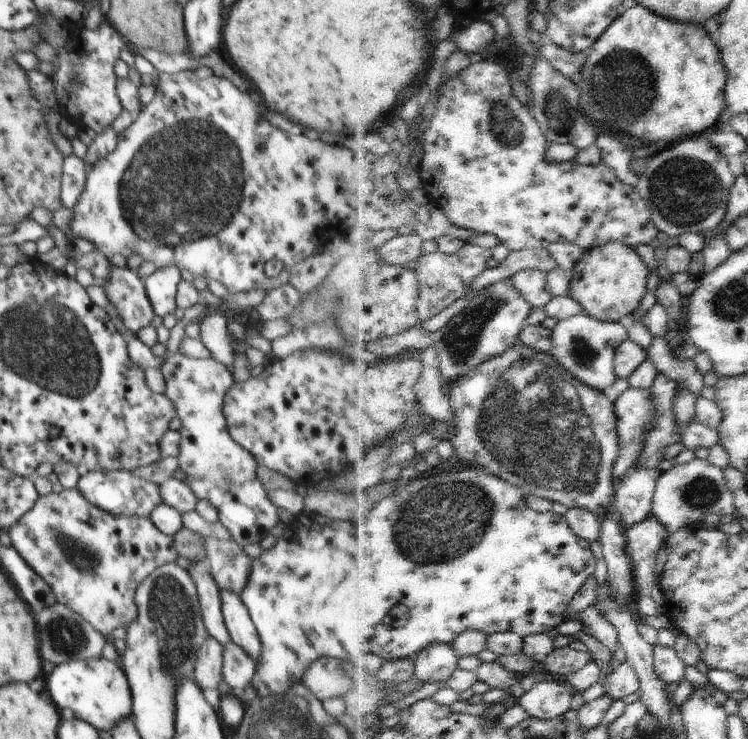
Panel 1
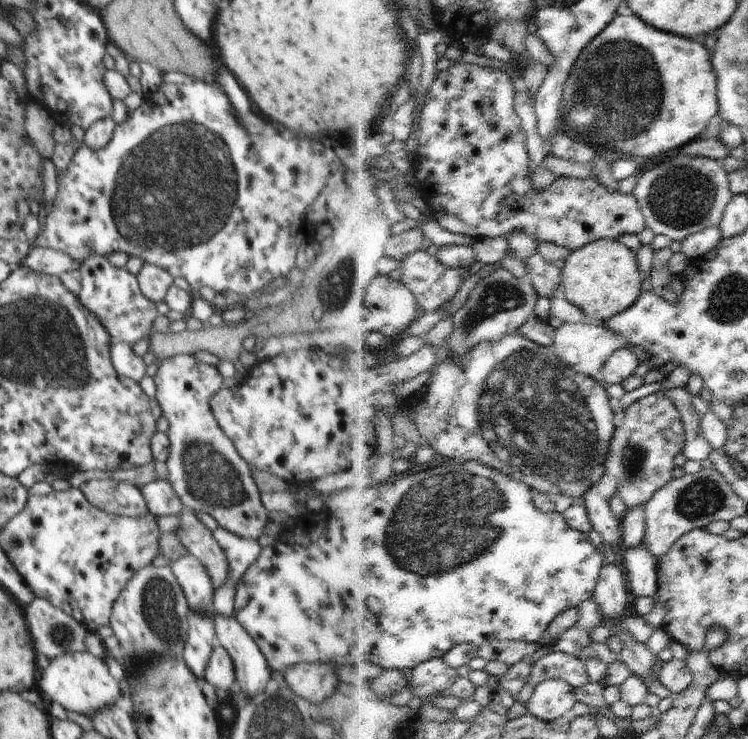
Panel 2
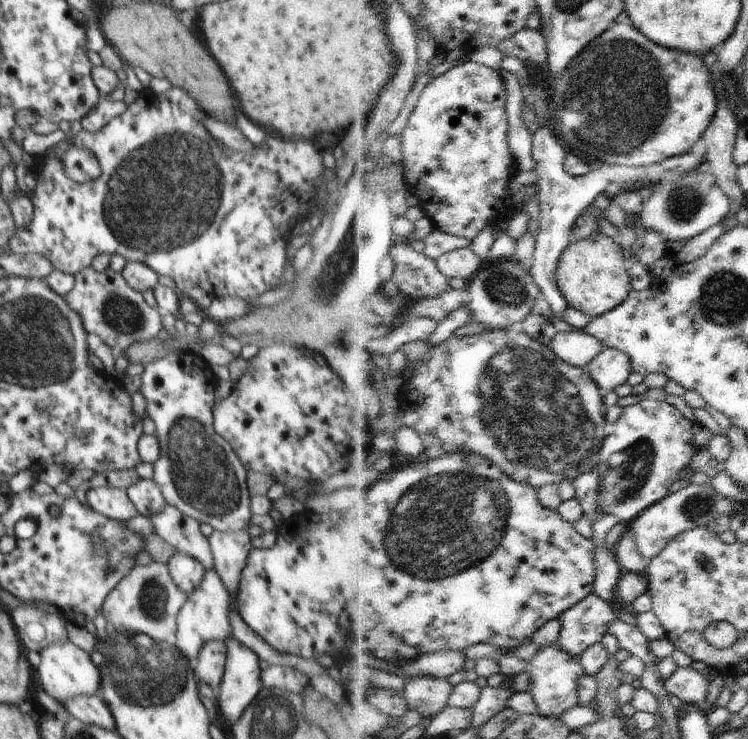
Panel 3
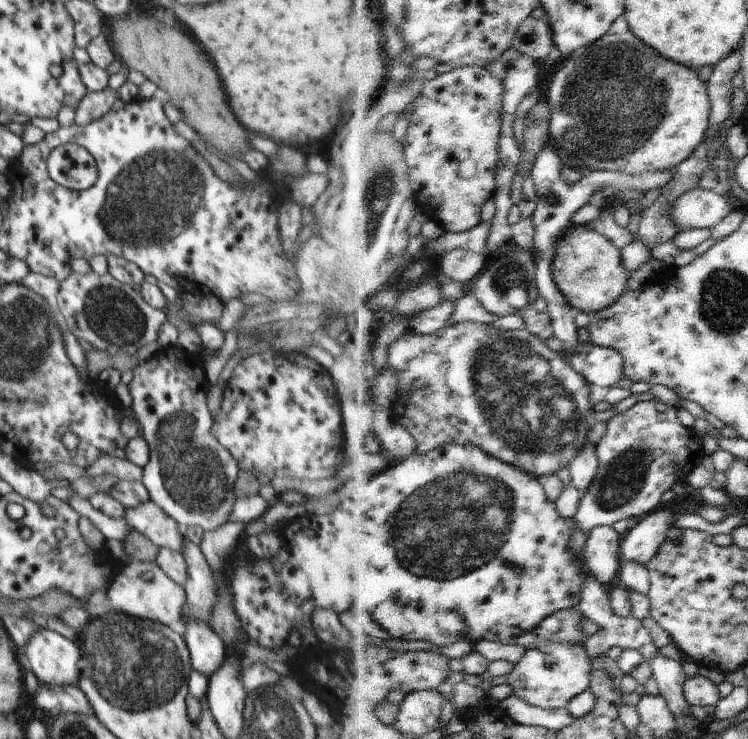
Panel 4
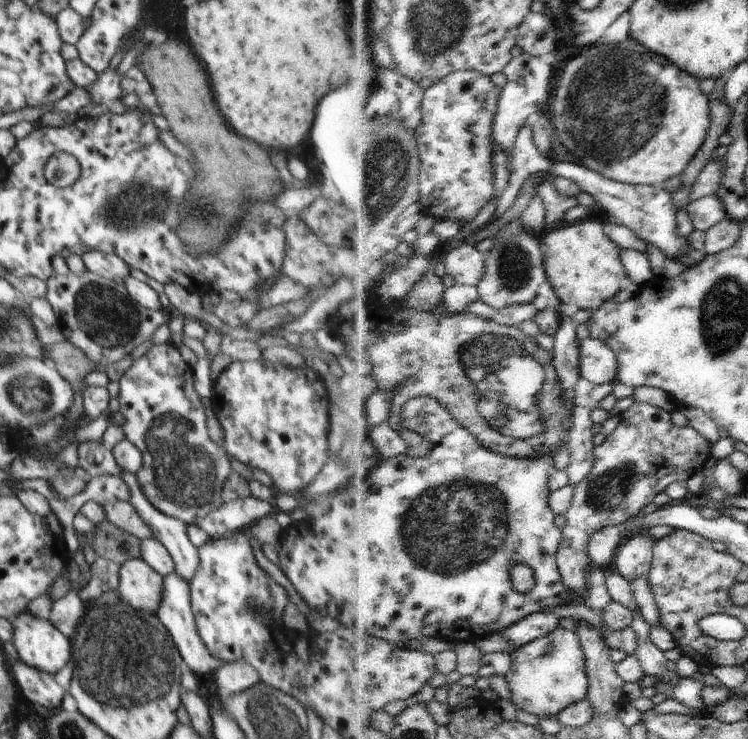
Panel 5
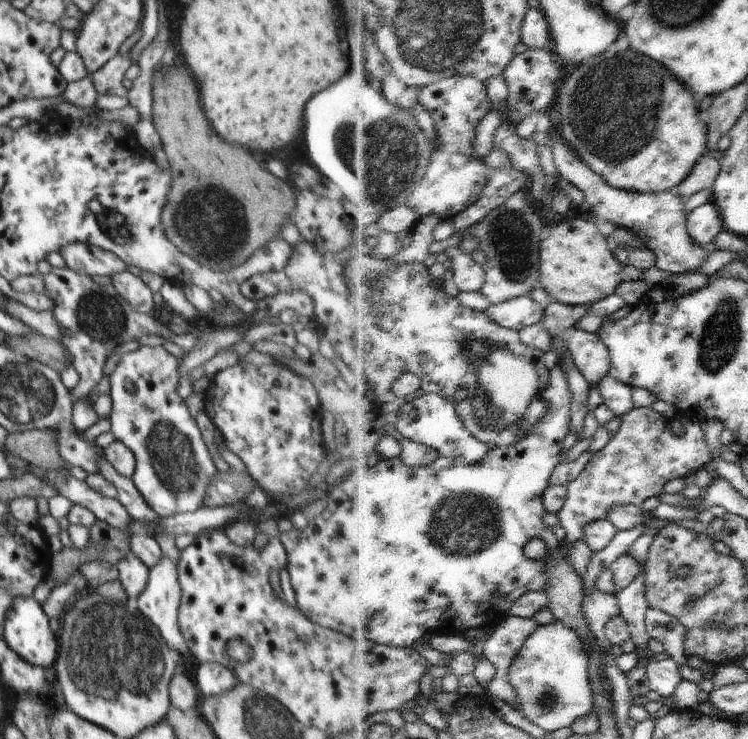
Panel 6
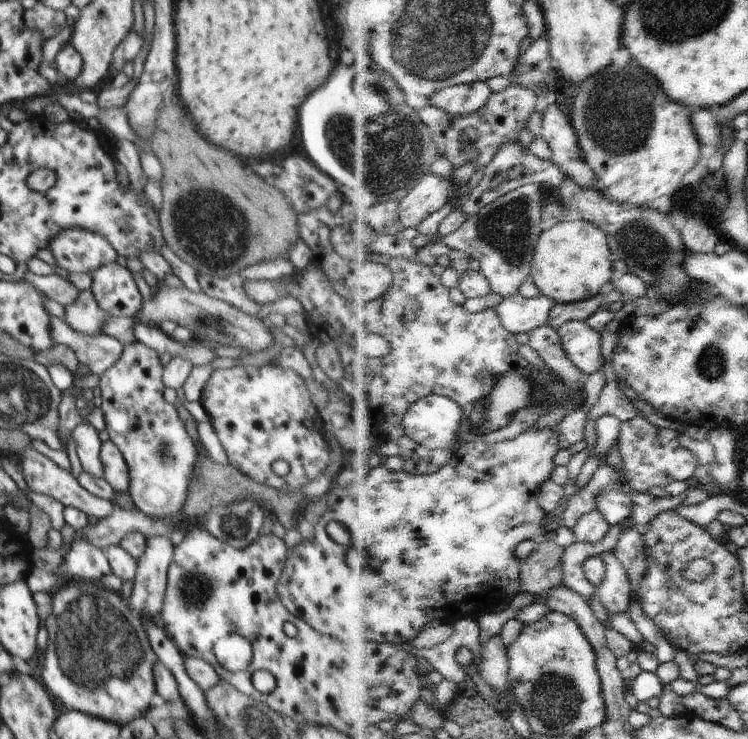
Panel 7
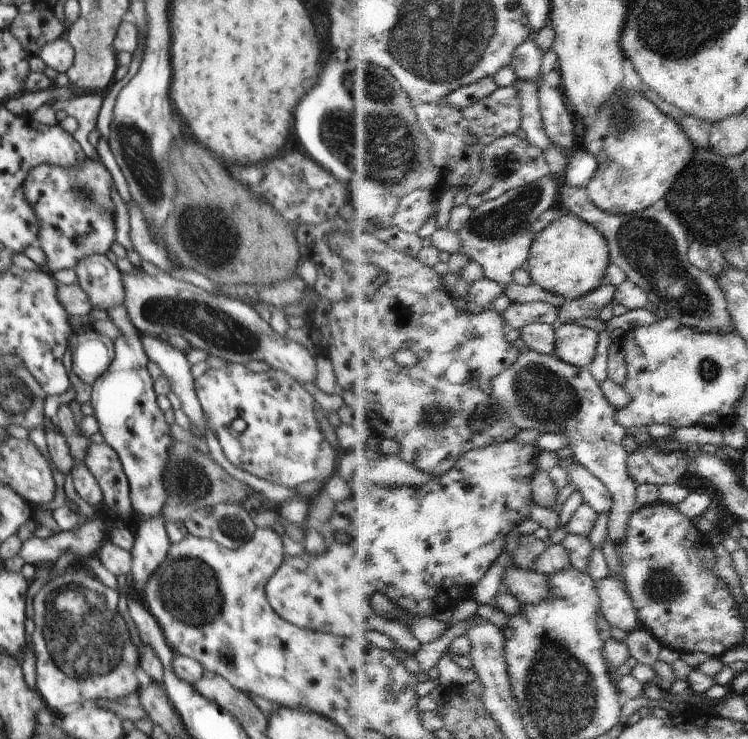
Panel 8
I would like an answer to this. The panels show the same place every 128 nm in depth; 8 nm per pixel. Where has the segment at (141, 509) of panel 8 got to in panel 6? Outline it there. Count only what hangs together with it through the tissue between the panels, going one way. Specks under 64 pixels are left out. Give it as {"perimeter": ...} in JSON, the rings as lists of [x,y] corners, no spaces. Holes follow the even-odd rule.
{"perimeter":[[[141,346],[133,352],[125,353],[109,377],[111,432],[116,441],[121,441],[134,456],[135,472],[130,479],[138,493],[158,517],[170,517],[201,509],[204,506],[205,490],[218,470],[208,453],[195,419],[190,416],[185,401],[176,393],[180,379],[178,360],[163,346]]]}

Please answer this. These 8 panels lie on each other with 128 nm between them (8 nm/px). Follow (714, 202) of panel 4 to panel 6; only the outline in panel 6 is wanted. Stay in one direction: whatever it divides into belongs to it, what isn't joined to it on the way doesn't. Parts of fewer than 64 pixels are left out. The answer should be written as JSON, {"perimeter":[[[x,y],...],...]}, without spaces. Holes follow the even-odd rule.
{"perimeter":[[[708,202],[689,215],[687,226],[689,234],[700,245],[710,244],[725,230],[725,219],[716,203]]]}

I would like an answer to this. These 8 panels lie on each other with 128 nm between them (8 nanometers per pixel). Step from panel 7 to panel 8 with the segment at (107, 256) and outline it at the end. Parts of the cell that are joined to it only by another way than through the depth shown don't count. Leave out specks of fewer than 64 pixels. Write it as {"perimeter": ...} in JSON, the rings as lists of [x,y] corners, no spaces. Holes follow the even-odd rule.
{"perimeter":[[[90,157],[72,168],[40,164],[26,176],[26,202],[30,200],[40,226],[36,244],[42,248],[47,262],[45,269],[51,274],[64,268],[76,268],[82,258],[110,251],[116,232],[112,182],[112,175],[104,164]]]}

